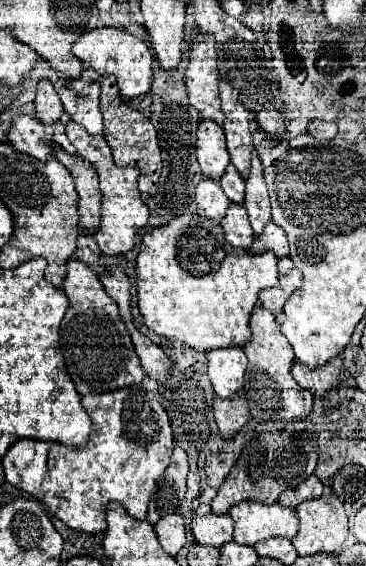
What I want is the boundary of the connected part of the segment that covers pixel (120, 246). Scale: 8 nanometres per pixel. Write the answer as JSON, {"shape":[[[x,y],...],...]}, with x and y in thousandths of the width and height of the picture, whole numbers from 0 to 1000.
{"shape":[[[189,216],[178,223],[178,237],[189,244],[189,251],[210,261],[210,269],[249,286],[249,293],[265,300],[270,307],[270,325],[276,325],[276,339],[281,339],[281,364],[276,364],[276,378],[281,378],[281,399],[276,406],[260,413],[260,424],[276,438],[276,445],[287,452],[331,452],[347,449],[369,438],[369,420],[380,413],[380,406],[391,406],[407,392],[407,367],[396,364],[396,357],[385,353],[385,339],[374,332],[374,314],[380,314],[380,300],[374,297],[320,297],[309,290],[303,279],[303,261],[292,258],[281,240],[249,244],[221,223],[210,223],[205,216]]]}

